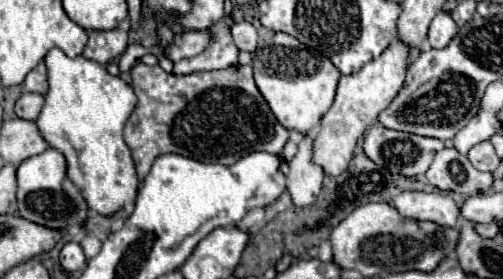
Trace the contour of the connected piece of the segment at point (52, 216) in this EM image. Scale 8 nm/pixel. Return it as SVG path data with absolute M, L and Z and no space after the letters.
M46 149L44 153L22 161L20 169L16 169L16 179L18 179L18 193L16 193L18 211L24 219L62 231L84 221L88 205L82 199L80 191L66 177L64 155L58 153L56 149Z

